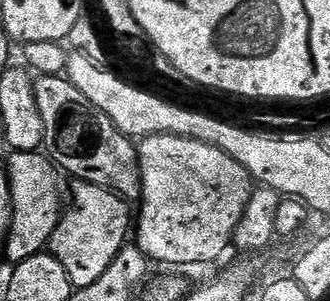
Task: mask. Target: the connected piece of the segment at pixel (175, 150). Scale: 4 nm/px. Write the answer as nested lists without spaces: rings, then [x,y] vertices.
[[[147,136],[137,145],[138,169],[142,175],[142,195],[140,205],[142,209],[136,212],[136,236],[138,240],[136,246],[151,261],[159,260],[162,264],[210,264],[213,260],[218,260],[226,252],[226,247],[231,247],[234,239],[234,231],[244,214],[244,206],[248,202],[252,191],[252,181],[250,175],[243,170],[228,154],[221,152],[216,146],[208,146],[199,140],[184,138],[183,136]]]

